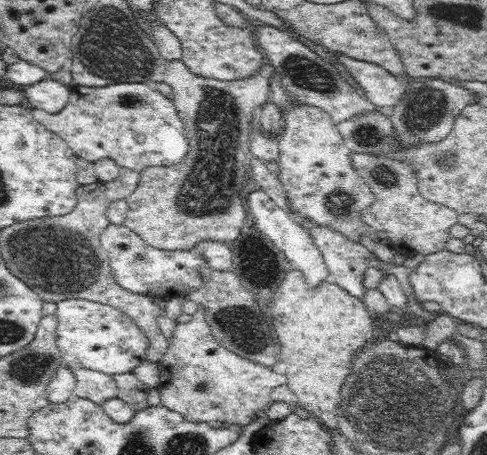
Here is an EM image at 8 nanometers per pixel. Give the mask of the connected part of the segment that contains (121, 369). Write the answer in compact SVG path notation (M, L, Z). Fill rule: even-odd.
M70 299L56 303L58 321L55 346L64 365L74 368L90 368L104 374L124 374L133 371L141 362L148 361L150 340L141 328L120 309L98 301Z

